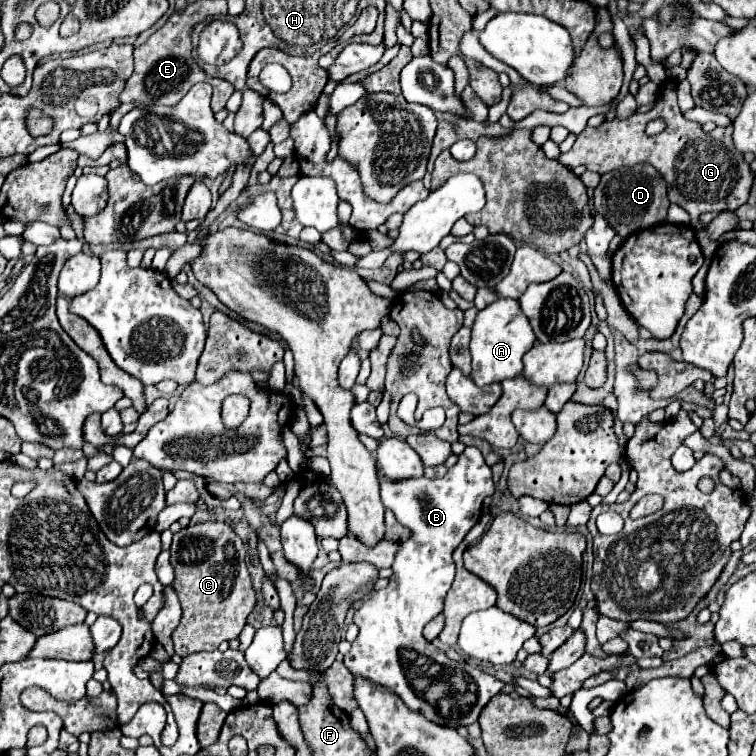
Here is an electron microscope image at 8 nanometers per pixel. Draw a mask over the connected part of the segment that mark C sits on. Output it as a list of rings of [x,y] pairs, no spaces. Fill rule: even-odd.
[[[206,521],[180,529],[170,547],[174,591],[182,601],[182,619],[172,633],[174,651],[186,657],[194,651],[214,651],[222,641],[236,639],[256,605],[254,589],[244,561],[246,549],[230,525]]]

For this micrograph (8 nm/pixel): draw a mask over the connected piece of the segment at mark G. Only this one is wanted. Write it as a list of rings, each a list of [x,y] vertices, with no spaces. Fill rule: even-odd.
[[[666,81],[650,111],[634,113],[622,121],[604,121],[600,127],[586,127],[578,135],[574,147],[568,153],[562,153],[558,161],[570,169],[574,169],[576,165],[586,165],[588,171],[596,171],[600,175],[622,167],[648,163],[656,167],[658,173],[666,179],[670,203],[686,209],[694,223],[706,211],[736,211],[748,201],[754,175],[748,163],[742,159],[742,153],[738,153],[736,165],[732,125],[716,127],[716,131],[704,133],[700,123],[688,121],[680,113],[676,89],[676,81]],[[658,117],[666,121],[666,129],[660,135],[648,137],[644,133],[644,127],[648,121]]]

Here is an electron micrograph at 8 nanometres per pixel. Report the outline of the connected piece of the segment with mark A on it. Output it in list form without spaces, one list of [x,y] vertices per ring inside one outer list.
[[[502,299],[490,303],[486,309],[478,311],[476,321],[472,325],[472,341],[470,341],[470,353],[472,353],[472,381],[478,387],[500,383],[504,379],[512,379],[522,373],[522,355],[532,349],[536,343],[536,337],[532,333],[532,327],[528,325],[528,319],[522,315],[518,301],[514,299]]]

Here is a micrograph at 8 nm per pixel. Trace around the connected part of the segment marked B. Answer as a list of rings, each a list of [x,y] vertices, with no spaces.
[[[466,447],[458,463],[440,479],[418,477],[392,483],[380,473],[382,503],[412,531],[412,537],[396,553],[392,565],[394,575],[388,587],[372,593],[356,609],[354,623],[360,627],[360,633],[348,655],[344,655],[344,665],[352,673],[392,689],[404,699],[410,711],[422,713],[428,721],[452,729],[478,721],[484,705],[504,683],[472,669],[468,663],[440,663],[436,659],[438,649],[424,641],[422,629],[442,611],[444,593],[450,589],[454,577],[452,553],[478,523],[482,501],[492,493],[492,469],[476,447]]]

